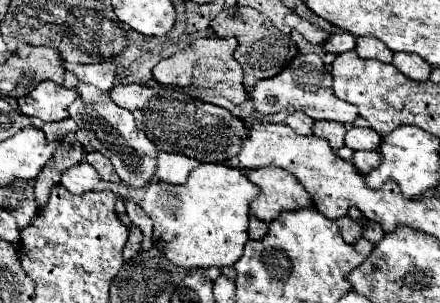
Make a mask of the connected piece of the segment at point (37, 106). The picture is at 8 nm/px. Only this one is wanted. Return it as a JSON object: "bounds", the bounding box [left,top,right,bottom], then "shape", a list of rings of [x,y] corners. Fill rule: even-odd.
{"bounds":[17,81,77,121],"shape":[[[53,81],[39,83],[31,93],[17,99],[19,111],[41,121],[63,121],[69,117],[67,107],[77,99],[75,89],[67,89]]]}

